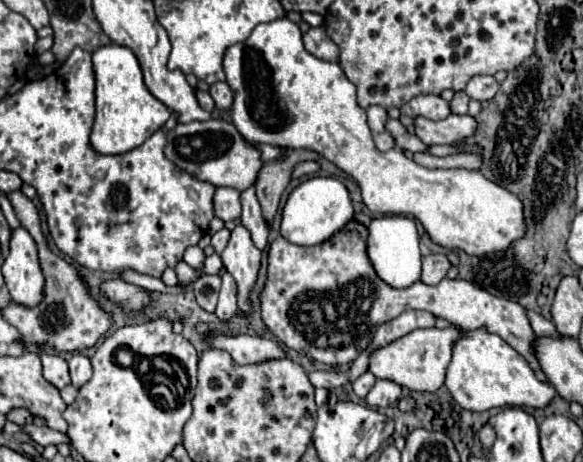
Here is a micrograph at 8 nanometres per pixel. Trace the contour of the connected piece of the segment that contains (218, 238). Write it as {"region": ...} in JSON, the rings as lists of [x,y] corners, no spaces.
{"region":[[[226,227],[212,235],[212,247],[216,249],[216,253],[218,253],[218,255],[226,249],[226,243],[228,243],[228,241],[230,241],[230,231],[228,231]]]}

